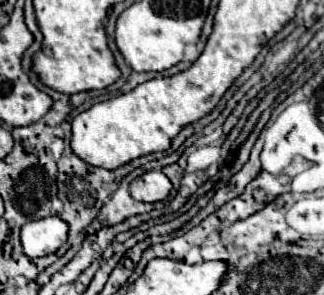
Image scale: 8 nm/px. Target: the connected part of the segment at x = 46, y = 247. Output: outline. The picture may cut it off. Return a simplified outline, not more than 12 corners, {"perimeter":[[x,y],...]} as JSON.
{"perimeter":[[59,216],[29,222],[21,230],[31,258],[53,254],[67,240]]}

